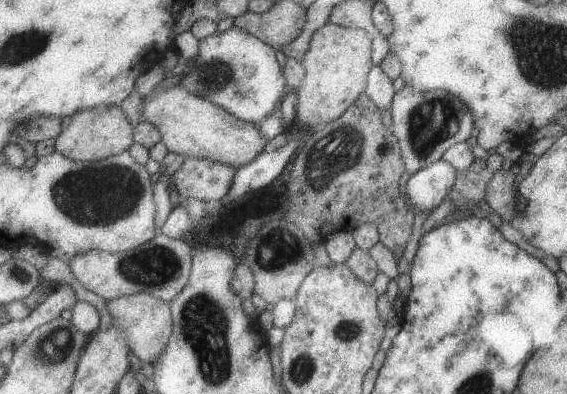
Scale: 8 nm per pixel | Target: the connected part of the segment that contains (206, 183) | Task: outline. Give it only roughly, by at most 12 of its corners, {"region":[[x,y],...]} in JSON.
{"region":[[185,158],[163,183],[183,199],[218,201],[235,167]]}

